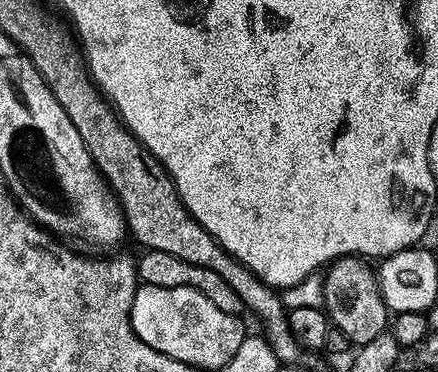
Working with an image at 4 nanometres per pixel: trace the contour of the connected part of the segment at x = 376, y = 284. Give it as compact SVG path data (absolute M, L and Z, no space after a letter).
M353 254L341 256L331 261L330 276L326 278L326 293L323 305L326 307L328 319L333 328L342 330L346 338L352 340L353 345L364 345L372 338L377 338L385 332L390 324L390 313L386 302L380 297L380 282L373 265L365 262L361 257Z

